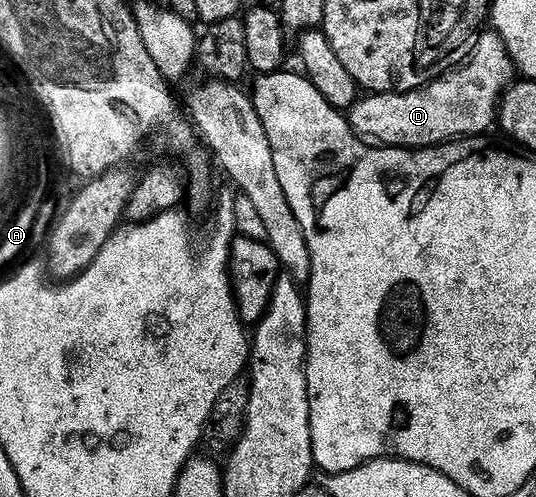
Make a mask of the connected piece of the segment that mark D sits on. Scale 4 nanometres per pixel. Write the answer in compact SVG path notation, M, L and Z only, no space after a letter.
M494 30L484 31L479 41L471 45L467 59L458 68L443 73L438 80L433 80L413 92L380 92L367 94L356 100L349 110L351 131L364 141L374 142L379 146L389 148L406 146L412 150L433 148L460 138L479 138L490 133L487 131L490 130L491 123L493 125L496 123L503 93L511 87L516 76L516 66L511 60L511 55L507 53L507 47L503 44L499 33Z

